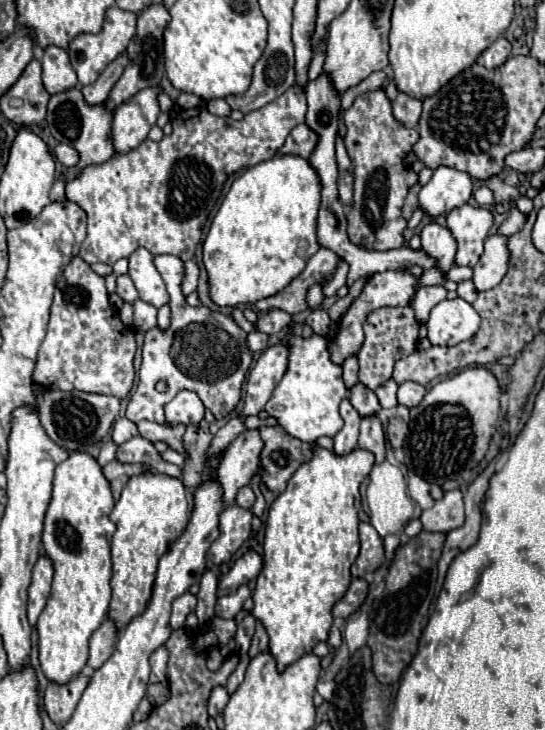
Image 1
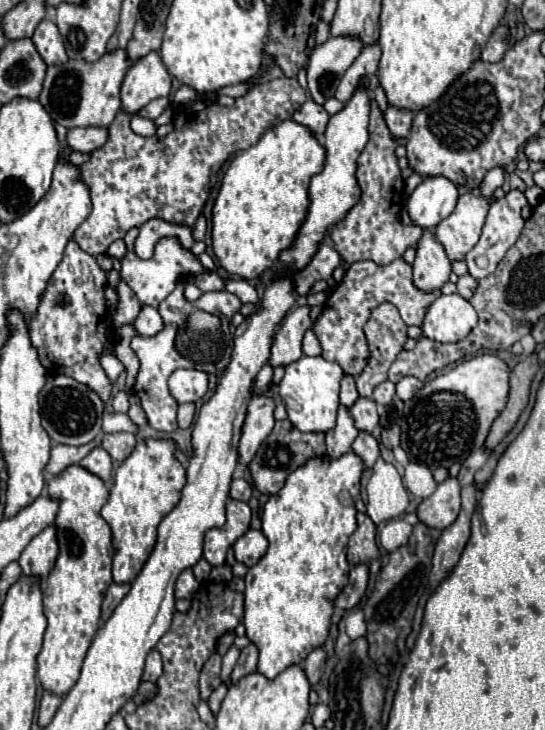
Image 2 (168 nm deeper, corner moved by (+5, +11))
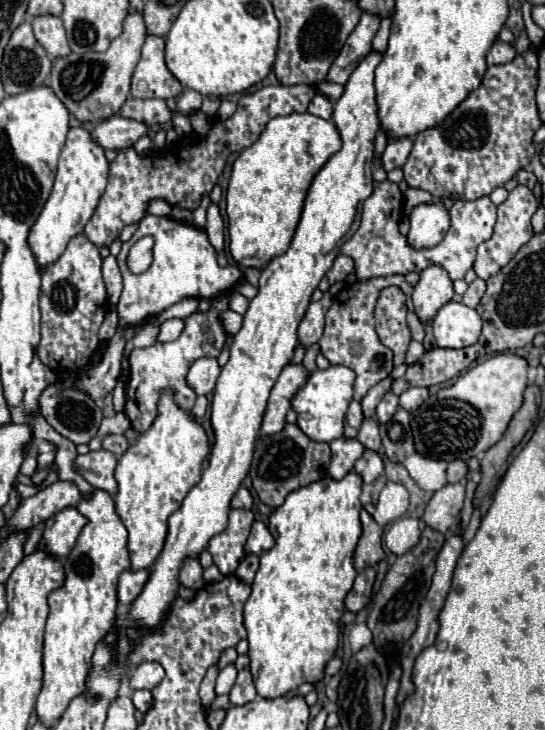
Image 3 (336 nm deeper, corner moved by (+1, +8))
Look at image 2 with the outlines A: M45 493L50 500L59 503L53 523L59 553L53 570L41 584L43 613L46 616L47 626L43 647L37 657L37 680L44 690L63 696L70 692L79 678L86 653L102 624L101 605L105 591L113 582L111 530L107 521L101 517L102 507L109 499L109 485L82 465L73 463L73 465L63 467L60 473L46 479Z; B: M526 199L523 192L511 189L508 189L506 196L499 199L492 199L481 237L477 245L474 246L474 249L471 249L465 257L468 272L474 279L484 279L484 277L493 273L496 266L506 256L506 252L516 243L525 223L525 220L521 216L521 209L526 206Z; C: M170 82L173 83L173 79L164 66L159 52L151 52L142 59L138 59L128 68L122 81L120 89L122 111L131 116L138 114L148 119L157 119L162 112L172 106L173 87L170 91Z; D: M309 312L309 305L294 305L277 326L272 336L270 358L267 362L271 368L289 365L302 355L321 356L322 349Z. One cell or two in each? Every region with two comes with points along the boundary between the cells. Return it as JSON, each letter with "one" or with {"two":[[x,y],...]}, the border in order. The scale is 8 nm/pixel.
{"A":"one","B":"one","C":{"two":[[170,97],[159,96],[136,113]]},"D":{"two":[[312,326],[303,333],[301,338],[300,344],[303,354]]}}

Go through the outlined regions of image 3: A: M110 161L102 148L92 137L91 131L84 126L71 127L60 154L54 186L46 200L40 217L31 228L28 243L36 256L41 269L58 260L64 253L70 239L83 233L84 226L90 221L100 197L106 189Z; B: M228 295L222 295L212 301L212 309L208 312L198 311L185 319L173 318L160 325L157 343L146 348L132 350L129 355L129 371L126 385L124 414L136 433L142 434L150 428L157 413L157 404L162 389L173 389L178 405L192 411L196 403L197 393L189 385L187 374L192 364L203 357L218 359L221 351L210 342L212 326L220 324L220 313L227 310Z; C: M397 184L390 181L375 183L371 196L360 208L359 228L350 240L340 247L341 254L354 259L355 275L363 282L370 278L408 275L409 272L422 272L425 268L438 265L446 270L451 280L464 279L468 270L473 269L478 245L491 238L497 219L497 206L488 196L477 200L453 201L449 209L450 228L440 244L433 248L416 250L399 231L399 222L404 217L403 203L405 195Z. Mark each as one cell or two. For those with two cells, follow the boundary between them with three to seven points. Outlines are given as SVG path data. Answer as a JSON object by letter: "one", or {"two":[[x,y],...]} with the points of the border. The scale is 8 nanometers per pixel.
{"A":"one","B":{"two":[[183,319],[184,326],[176,339],[163,342],[157,341]]},"C":"one"}

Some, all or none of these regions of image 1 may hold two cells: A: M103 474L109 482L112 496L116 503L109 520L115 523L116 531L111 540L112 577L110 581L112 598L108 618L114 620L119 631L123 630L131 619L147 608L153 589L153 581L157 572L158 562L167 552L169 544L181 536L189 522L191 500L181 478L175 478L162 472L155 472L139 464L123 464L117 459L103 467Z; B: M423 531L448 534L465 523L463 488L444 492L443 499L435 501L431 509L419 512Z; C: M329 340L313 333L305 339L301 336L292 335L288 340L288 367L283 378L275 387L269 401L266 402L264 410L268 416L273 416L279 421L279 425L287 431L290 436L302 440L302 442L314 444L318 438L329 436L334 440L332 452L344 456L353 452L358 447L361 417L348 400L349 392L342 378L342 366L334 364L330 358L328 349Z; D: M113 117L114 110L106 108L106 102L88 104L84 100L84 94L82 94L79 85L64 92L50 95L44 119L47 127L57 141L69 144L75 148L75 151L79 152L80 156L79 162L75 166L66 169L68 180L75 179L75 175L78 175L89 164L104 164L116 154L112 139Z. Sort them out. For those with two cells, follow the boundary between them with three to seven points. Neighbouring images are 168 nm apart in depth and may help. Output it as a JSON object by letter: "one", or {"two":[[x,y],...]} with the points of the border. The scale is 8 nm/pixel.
{"A":{"two":[[148,469],[133,475],[124,484],[118,500]]},"B":"one","C":{"two":[[347,398],[339,405],[339,414],[343,424],[332,438]]},"D":"one"}

